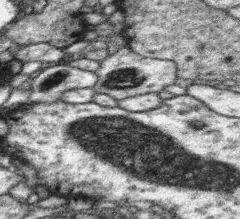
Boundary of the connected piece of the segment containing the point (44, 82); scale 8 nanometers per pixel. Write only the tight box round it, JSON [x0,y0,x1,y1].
[28,63,97,103]

